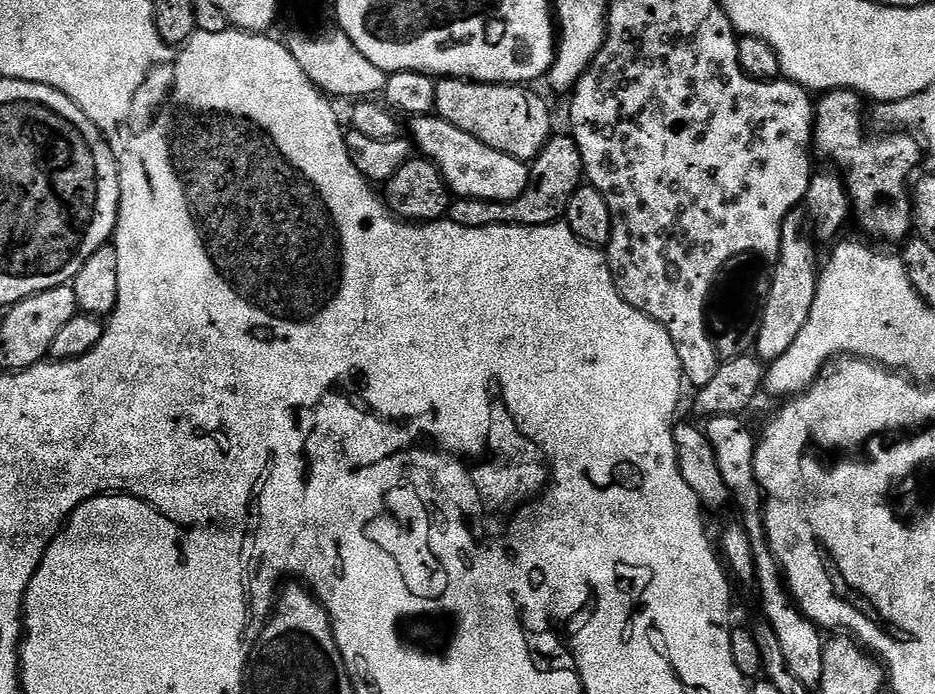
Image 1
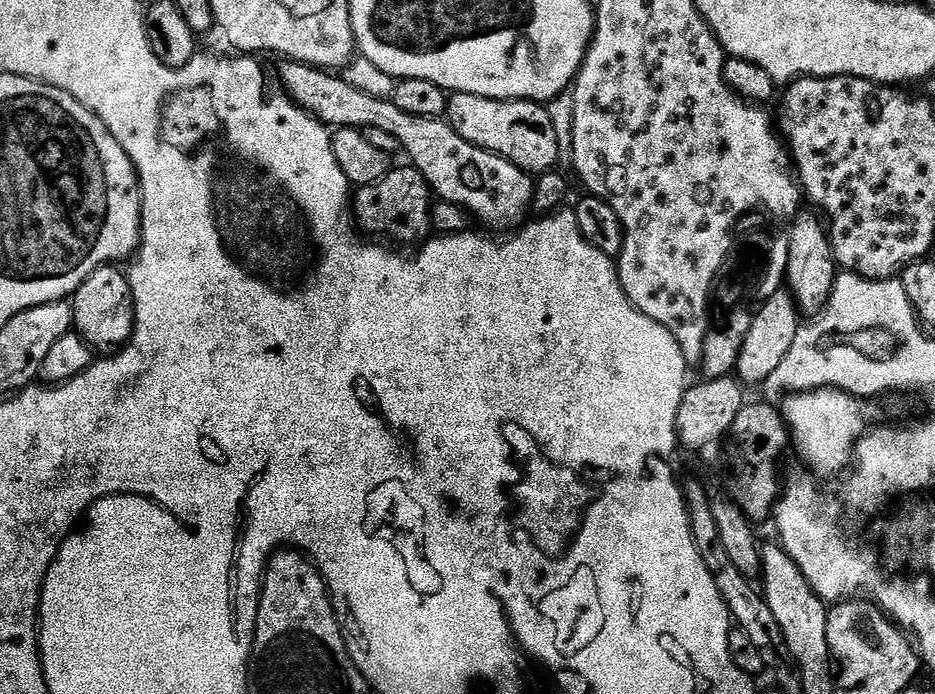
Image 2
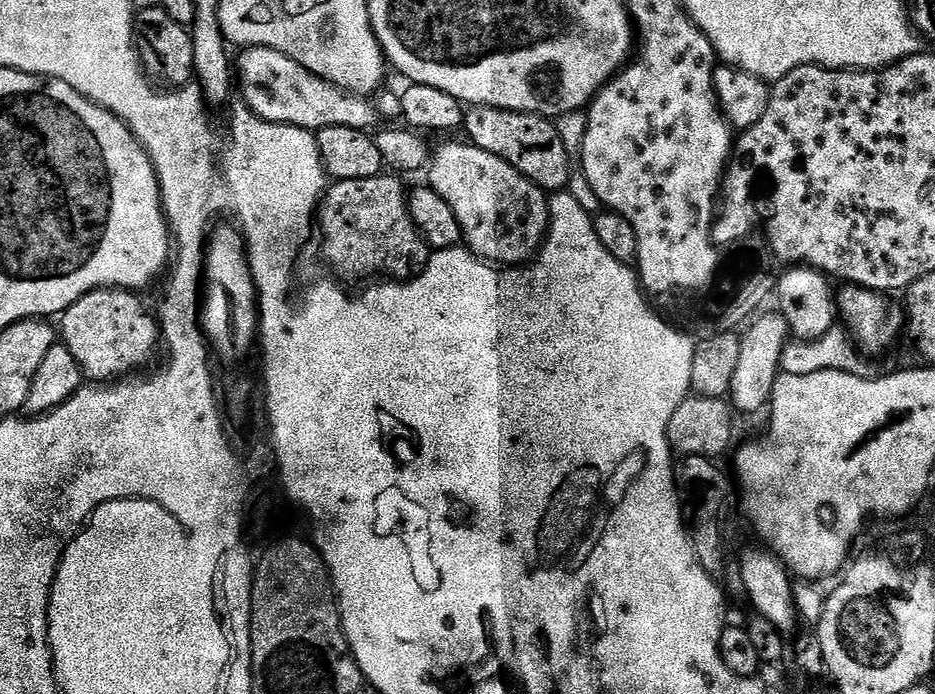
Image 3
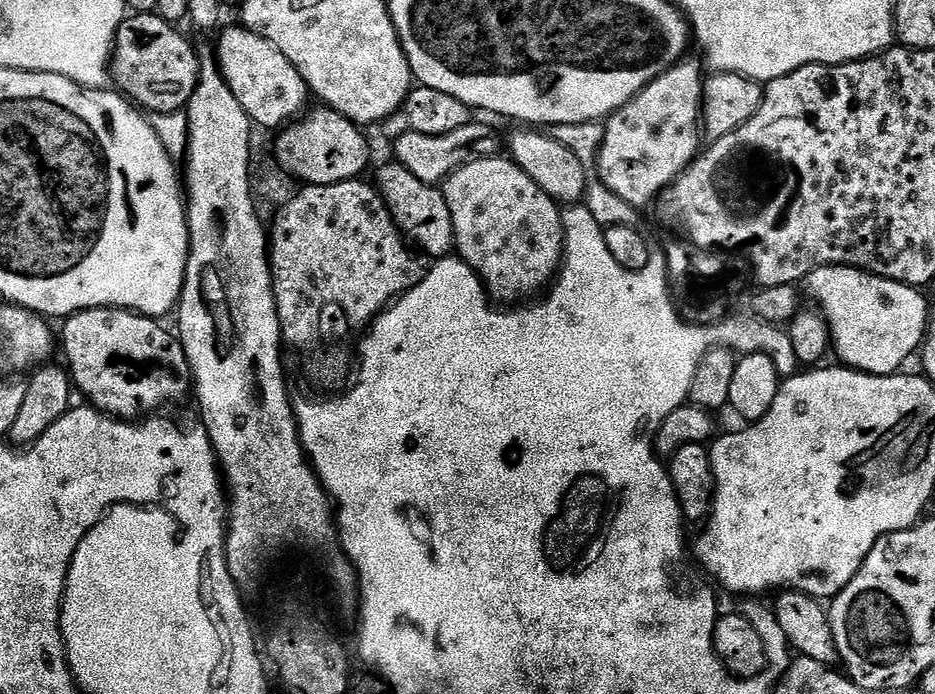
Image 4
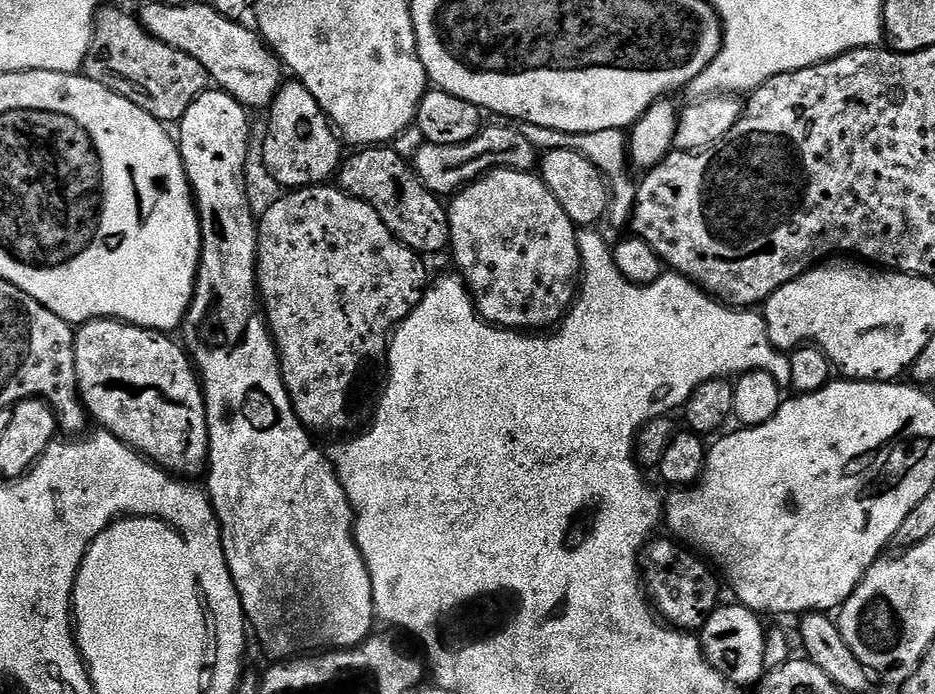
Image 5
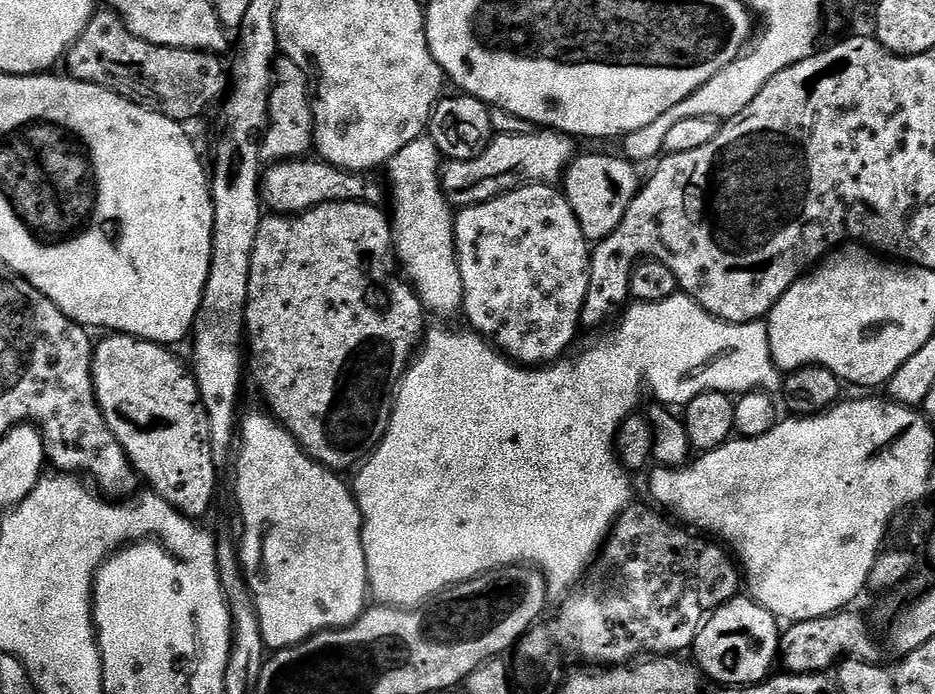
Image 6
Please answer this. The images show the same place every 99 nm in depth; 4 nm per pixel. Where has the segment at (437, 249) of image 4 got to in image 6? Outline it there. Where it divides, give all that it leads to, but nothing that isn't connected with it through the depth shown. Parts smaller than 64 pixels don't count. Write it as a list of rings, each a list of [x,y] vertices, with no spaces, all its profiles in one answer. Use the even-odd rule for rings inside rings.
[[[301,158],[299,160],[281,160],[273,163],[272,168],[263,173],[260,185],[260,194],[267,211],[281,216],[298,216],[301,212],[309,212],[311,208],[317,208],[323,204],[333,204],[334,202],[354,202],[359,200],[365,204],[379,205],[380,199],[385,199],[386,192],[376,180],[371,180],[371,175],[362,172],[348,172],[344,168],[339,168],[333,164],[325,164],[319,158]]]

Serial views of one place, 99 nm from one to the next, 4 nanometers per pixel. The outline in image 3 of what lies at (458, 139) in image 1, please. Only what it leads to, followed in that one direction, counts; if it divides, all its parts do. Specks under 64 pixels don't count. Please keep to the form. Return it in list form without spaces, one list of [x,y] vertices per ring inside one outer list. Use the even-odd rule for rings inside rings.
[[[244,48],[238,56],[238,80],[244,83],[243,103],[258,118],[275,124],[289,124],[317,133],[330,126],[346,126],[359,132],[372,130],[378,115],[371,99],[361,98],[342,88],[327,84],[298,66],[286,54],[273,48]],[[471,142],[463,143],[444,144],[431,153],[427,183],[454,210],[468,251],[493,266],[531,261],[548,235],[549,197],[502,158]]]

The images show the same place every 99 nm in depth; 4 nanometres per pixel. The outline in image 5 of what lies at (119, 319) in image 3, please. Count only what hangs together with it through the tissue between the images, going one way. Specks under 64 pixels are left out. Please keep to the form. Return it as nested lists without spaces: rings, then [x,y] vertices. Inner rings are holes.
[[[88,320],[75,329],[76,345],[74,358],[76,359],[76,387],[83,400],[89,417],[97,420],[103,431],[114,434],[123,444],[133,448],[141,456],[148,457],[154,464],[159,464],[165,472],[175,474],[180,478],[196,478],[196,475],[205,471],[208,463],[208,419],[204,409],[204,389],[200,377],[185,349],[179,343],[172,341],[173,337],[167,332],[155,332],[149,328],[139,328],[133,324],[125,324],[123,320]]]

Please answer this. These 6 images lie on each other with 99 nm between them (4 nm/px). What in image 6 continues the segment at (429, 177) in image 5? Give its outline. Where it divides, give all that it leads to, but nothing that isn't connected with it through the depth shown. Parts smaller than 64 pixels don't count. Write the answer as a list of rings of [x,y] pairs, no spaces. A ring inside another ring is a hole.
[[[551,129],[527,135],[498,134],[476,159],[449,161],[441,171],[443,192],[451,205],[468,207],[492,200],[527,184],[557,183],[575,157],[575,141],[567,133]]]

